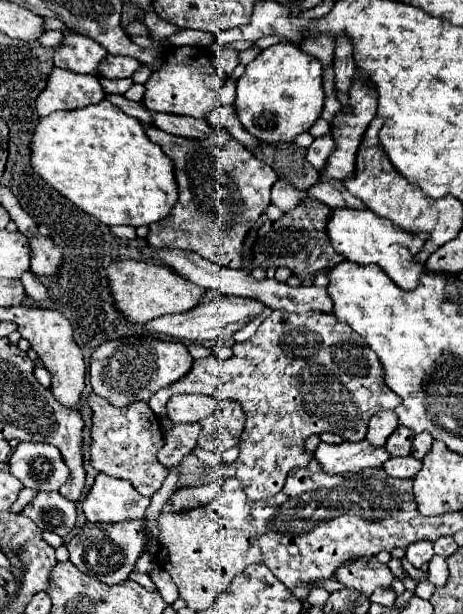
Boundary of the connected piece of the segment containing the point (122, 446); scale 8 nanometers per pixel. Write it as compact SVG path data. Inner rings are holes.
M94 393L88 395L86 405L92 411L90 465L110 477L128 479L140 495L152 497L162 487L168 475L168 469L156 459L158 449L162 449L164 445L162 423L158 415L150 411L148 403L130 403L126 407L114 407L110 401Z

